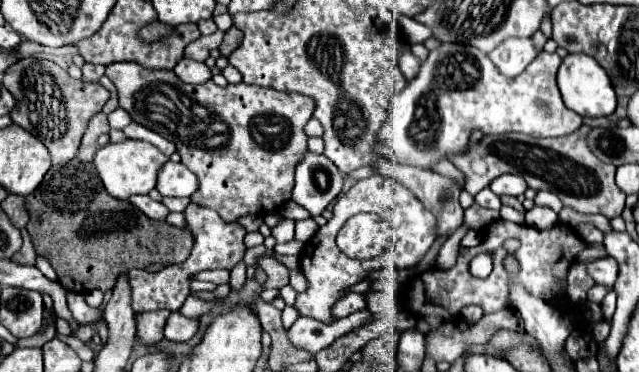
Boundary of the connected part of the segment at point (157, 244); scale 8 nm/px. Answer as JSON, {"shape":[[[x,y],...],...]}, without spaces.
{"shape":[[[73,159],[67,165],[53,165],[47,171],[43,183],[37,187],[37,191],[27,197],[27,209],[31,213],[27,231],[31,235],[37,255],[43,255],[51,263],[51,267],[59,277],[59,283],[73,293],[89,293],[95,289],[109,291],[113,289],[117,275],[129,269],[147,269],[147,265],[155,263],[161,265],[183,263],[193,247],[193,237],[189,231],[171,227],[165,221],[153,221],[153,219],[149,221],[149,217],[143,215],[139,209],[137,209],[137,227],[133,227],[135,207],[129,201],[111,197],[101,185],[101,179],[97,177],[93,163],[81,163],[79,159]]]}

